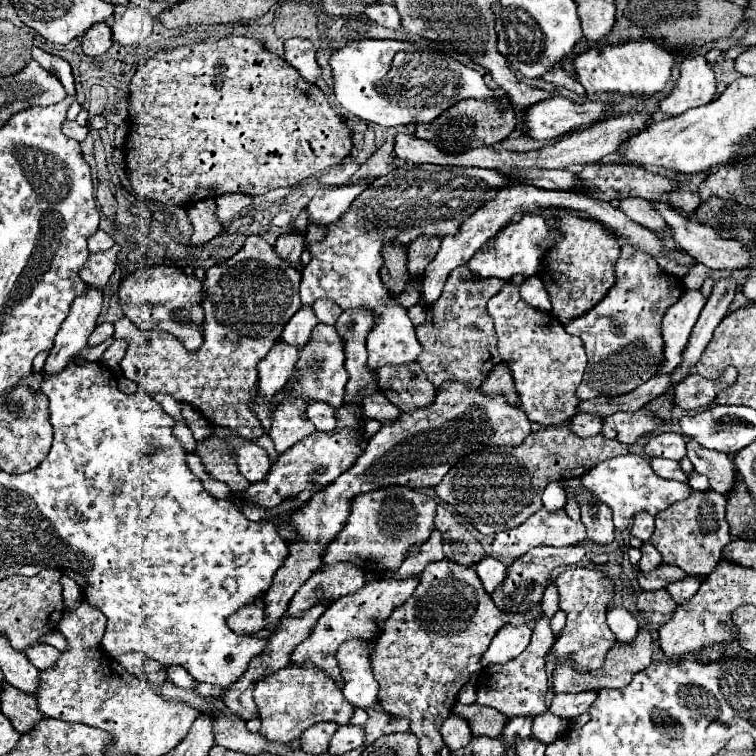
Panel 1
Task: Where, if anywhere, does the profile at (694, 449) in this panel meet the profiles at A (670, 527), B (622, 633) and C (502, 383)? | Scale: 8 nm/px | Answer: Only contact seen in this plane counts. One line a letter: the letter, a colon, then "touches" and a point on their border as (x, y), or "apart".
A: touches (717, 492)
B: apart
C: apart

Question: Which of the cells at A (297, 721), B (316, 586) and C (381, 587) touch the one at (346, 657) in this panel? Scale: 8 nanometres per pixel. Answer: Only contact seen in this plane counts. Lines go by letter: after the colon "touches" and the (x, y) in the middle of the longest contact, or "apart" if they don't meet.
A: touches (346, 699)
B: apart
C: touches (340, 648)

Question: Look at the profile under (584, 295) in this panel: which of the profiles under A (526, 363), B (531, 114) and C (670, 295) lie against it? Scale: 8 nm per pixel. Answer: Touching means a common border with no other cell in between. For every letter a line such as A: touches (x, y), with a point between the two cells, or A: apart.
A: touches (557, 318)
B: apart
C: touches (607, 290)

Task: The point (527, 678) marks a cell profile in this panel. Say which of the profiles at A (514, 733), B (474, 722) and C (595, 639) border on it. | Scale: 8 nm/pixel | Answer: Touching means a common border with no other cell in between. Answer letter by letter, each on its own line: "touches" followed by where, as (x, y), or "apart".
A: touches (520, 716)
B: touches (492, 708)
C: touches (558, 594)

